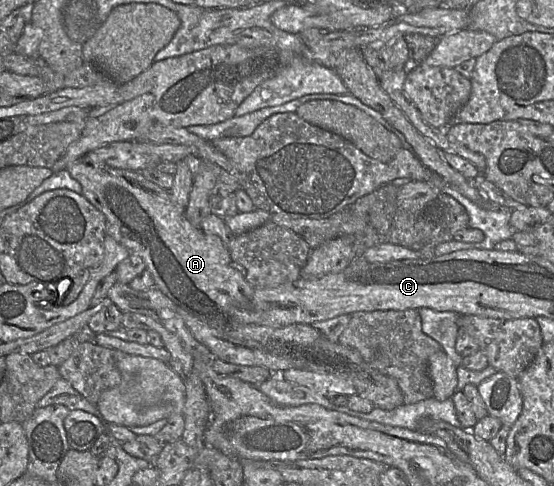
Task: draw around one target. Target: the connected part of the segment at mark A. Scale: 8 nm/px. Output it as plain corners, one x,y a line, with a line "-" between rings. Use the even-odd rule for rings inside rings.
88,155
74,161
66,169
82,186
82,195
106,217
106,235
113,237
130,253
139,255
151,274
155,286
174,304
198,318
207,326
221,332
233,343
255,348
265,353
285,358
294,363
295,369
328,373
345,379
357,390
358,395
370,400
375,407
392,410
404,405
403,394
397,381
371,368
354,349
330,342
309,324
295,323
283,327
244,324
238,321
238,310
250,306
255,288
232,267
228,248
222,240
194,227
186,218
185,210
172,200
169,191
149,181
140,171
117,169

